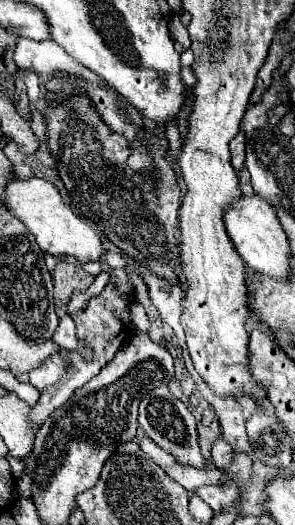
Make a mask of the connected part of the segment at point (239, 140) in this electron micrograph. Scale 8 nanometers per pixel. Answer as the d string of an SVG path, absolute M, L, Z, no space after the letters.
M242 130L230 140L230 154L232 154L232 166L240 170L244 166L244 132Z

